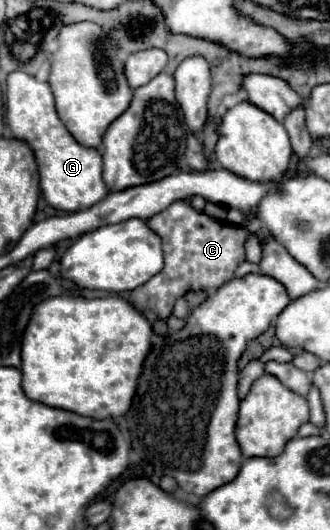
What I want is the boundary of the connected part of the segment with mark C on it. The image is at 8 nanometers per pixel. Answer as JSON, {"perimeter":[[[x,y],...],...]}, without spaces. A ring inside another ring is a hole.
{"perimeter":[[[175,201],[165,211],[147,219],[149,227],[161,237],[165,267],[151,277],[145,285],[131,291],[135,309],[151,309],[161,319],[167,319],[173,311],[175,301],[187,289],[217,289],[233,279],[235,269],[245,261],[243,243],[249,235],[247,229],[215,221],[205,213],[197,213],[189,201]]]}

